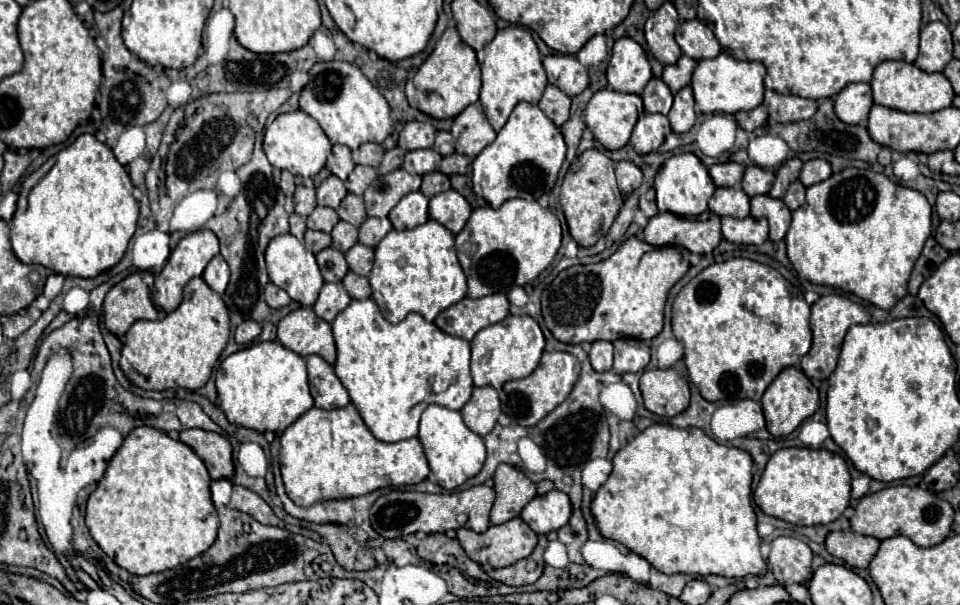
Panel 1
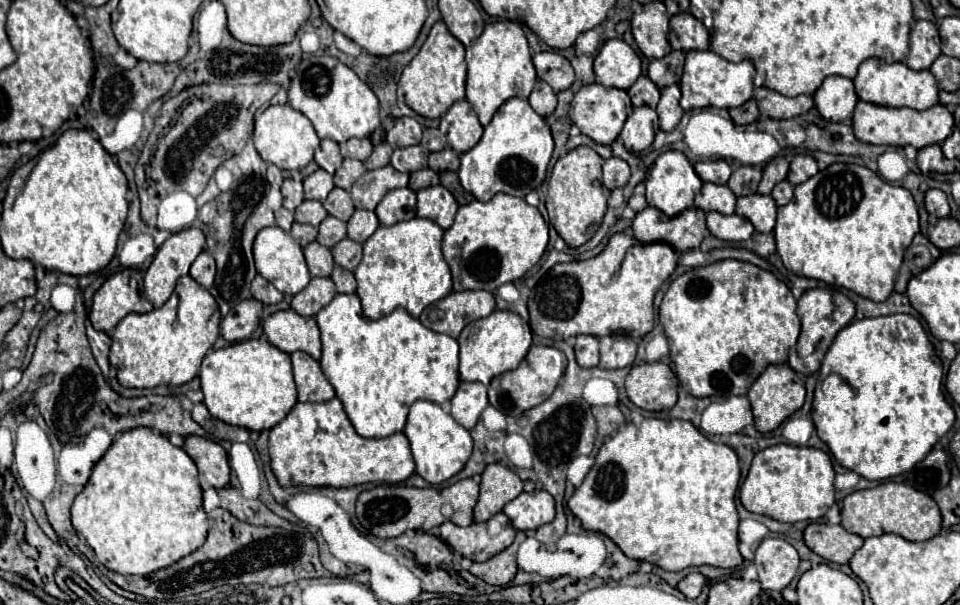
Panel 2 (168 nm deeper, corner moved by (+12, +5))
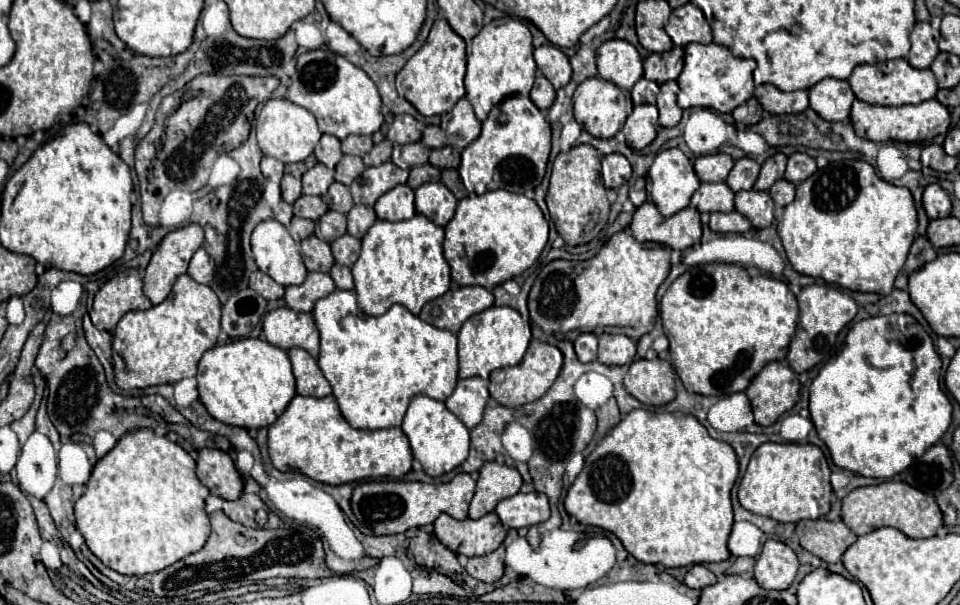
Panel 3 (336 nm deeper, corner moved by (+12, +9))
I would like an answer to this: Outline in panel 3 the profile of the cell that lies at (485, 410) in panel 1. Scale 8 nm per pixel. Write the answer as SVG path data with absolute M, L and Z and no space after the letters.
M474 376L458 380L456 390L448 396L444 404L456 418L464 422L466 428L474 428L482 420L488 398L488 382Z

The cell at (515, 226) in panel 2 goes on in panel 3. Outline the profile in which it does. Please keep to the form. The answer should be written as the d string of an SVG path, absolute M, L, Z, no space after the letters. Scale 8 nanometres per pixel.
M492 190L482 196L468 194L458 202L454 218L446 224L444 258L458 286L478 284L492 290L528 270L538 260L548 239L549 222L538 204L524 194L508 190Z

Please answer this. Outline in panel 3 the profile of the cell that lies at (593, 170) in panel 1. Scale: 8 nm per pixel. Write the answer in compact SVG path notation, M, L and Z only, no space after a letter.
M580 144L568 152L560 152L552 164L545 200L554 226L568 246L590 242L606 226L611 203L608 202L606 188L600 184L600 170L600 152L590 144Z

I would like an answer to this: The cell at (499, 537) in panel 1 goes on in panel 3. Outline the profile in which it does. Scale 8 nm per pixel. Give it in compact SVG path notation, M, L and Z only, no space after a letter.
M496 512L472 520L456 520L448 514L440 514L434 522L436 538L456 554L484 556L494 552L506 538L506 528Z

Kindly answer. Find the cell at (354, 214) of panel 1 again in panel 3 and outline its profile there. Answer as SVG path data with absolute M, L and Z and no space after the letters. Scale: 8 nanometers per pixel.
M334 182L334 184L328 188L328 194L324 196L324 200L328 202L328 206L330 206L332 210L338 210L338 212L342 212L342 214L346 214L346 212L354 206L352 196L350 196L350 190L348 190L344 184L340 184L340 182Z

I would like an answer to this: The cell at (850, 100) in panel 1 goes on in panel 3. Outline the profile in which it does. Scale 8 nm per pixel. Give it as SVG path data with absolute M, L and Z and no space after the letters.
M824 78L816 86L810 88L810 108L818 112L828 122L838 122L850 116L850 108L854 102L854 92L848 80Z

